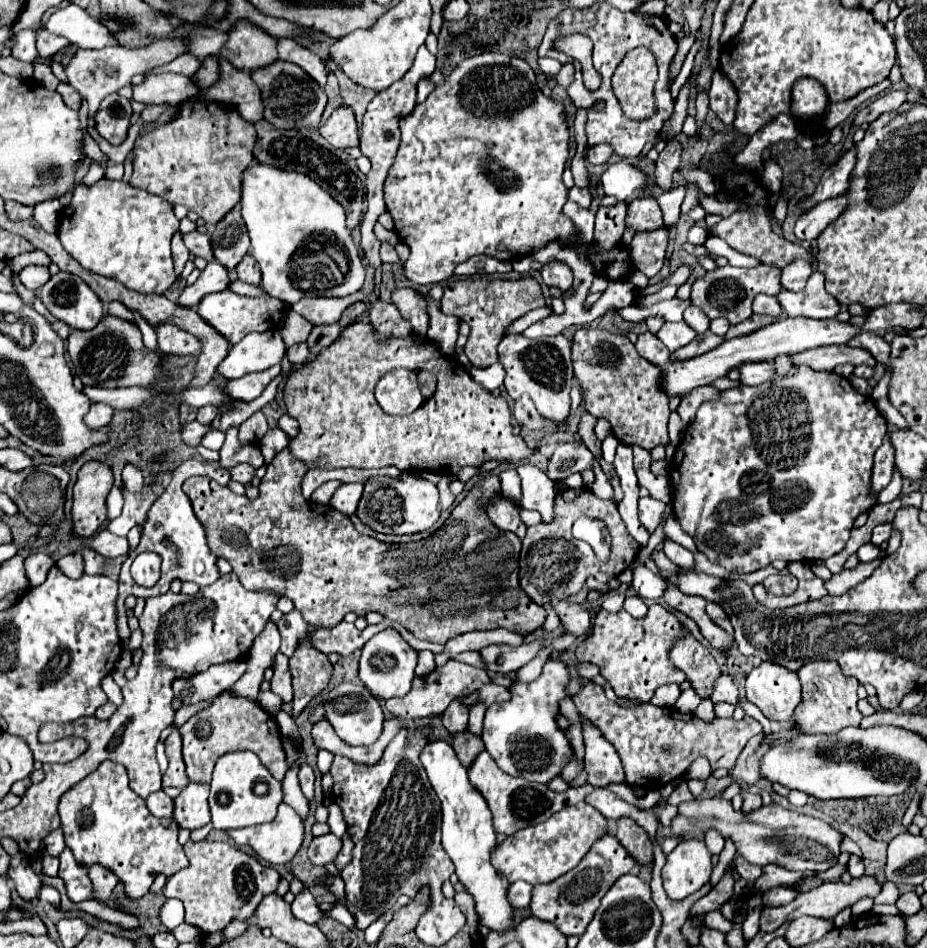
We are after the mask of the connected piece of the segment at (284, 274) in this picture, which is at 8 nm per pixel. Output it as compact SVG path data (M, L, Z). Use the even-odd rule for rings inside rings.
M259 162L247 166L241 176L241 216L251 238L251 254L255 256L263 272L261 286L269 296L279 298L287 304L295 304L301 296L309 296L305 294L305 290L297 290L297 286L289 282L289 258L309 234L339 236L339 242L349 250L349 262L353 264L353 284L341 284L333 290L321 290L321 296L347 296L363 286L365 268L359 262L351 232L345 228L345 210L341 210L341 204L333 200L309 176Z

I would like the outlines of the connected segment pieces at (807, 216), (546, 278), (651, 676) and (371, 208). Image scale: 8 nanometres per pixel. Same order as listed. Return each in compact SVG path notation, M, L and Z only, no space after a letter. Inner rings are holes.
M845 196L831 198L831 200L825 200L821 204L813 206L813 210L807 210L805 214L799 216L799 220L795 224L795 236L799 240L813 240L813 238L817 238L817 234L829 222L833 222L833 218L837 218L841 208L845 208Z
M559 260L547 262L541 270L541 276L543 276L543 282L547 286L557 286L561 290L567 290L573 284L571 268L565 262L559 262Z
M661 604L649 606L645 618L633 618L625 610L619 610L617 614L599 610L591 632L577 646L577 658L579 662L597 664L617 696L649 702L659 686L671 682L681 684L685 680L685 672L675 668L667 658L679 628L681 622Z
M420 46L417 51L417 58L411 66L411 70L397 82L393 82L389 88L381 90L373 100L371 104L367 106L367 112L365 112L365 118L363 118L363 126L361 126L361 142L359 142L359 148L361 152L371 160L371 170L367 174L367 212L363 216L363 222L361 222L361 250L363 250L363 260L373 268L373 270L379 270L381 268L381 258L379 258L379 246L381 242L375 238L373 234L373 226L377 222L377 218L387 210L385 208L385 200L383 200L383 184L385 184L385 178L387 178L387 172L393 164L393 158L397 154L397 148L399 148L399 138L401 138L401 132L399 132L399 120L403 116L407 116L413 108L415 108L415 96L417 96L417 82L431 74L435 70L435 56L425 48Z

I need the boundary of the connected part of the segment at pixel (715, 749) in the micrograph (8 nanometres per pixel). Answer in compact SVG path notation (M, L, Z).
M587 680L585 686L573 696L573 702L581 710L581 714L589 718L619 752L627 784L641 786L645 790L659 790L661 786L683 776L691 762L699 756L705 756L709 760L711 770L731 770L747 740L755 734L761 734L763 730L761 724L751 716L745 716L739 722L735 722L733 718L715 718L711 722L705 722L697 716L685 720L675 708L659 708L653 704L619 708L605 698L603 686L591 680Z

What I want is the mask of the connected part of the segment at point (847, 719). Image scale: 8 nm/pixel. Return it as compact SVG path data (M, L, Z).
M817 660L801 666L797 670L801 680L801 702L793 712L795 730L799 734L833 734L847 726L859 726L861 712L857 710L857 678L845 676L837 662Z

